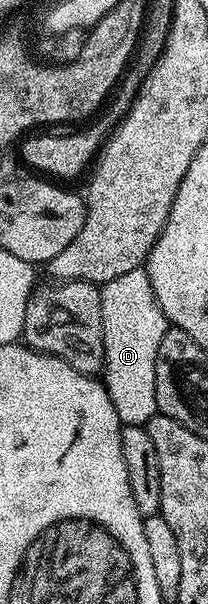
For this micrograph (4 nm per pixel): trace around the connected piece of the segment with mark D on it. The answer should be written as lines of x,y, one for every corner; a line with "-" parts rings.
143,267
130,270
130,274
122,274
122,278
103,285
102,299
104,387
110,394
110,402
114,402
114,410
118,410
121,425
147,425
149,418
157,415
154,390
156,359
158,346
162,346
162,338
170,326
168,319
158,306
150,278

